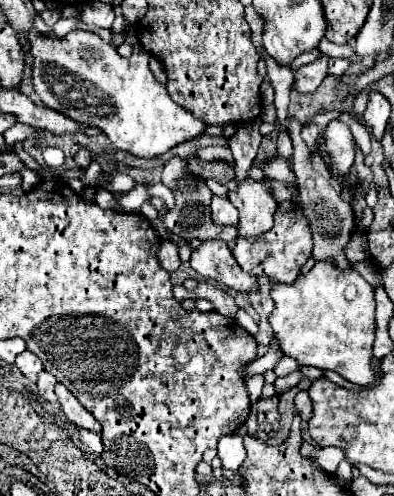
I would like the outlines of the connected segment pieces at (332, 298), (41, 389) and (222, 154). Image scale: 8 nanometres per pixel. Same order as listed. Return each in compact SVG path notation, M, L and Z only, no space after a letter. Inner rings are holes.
M316 261L314 269L306 275L300 275L296 283L274 283L272 285L272 299L276 303L274 311L268 317L268 323L274 331L274 337L280 343L284 355L294 357L300 367L318 367L336 371L346 381L356 385L368 385L374 381L372 371L372 343L374 343L374 289L366 283L362 275L354 269L340 271L334 267L332 261Z
M42 371L40 373L40 377L38 377L38 393L46 399L46 401L50 401L50 403L56 403L58 399L56 399L56 393L54 393L54 385L56 385L58 381L50 375L50 373L46 373L46 371Z
M204 147L196 151L196 157L202 161L226 161L226 165L234 169L234 157L228 147Z

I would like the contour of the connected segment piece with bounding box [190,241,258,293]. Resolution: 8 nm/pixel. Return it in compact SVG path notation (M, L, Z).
M204 241L202 247L192 251L190 265L202 277L216 279L218 283L222 283L234 291L240 291L240 293L258 291L256 277L238 269L234 255L224 241Z

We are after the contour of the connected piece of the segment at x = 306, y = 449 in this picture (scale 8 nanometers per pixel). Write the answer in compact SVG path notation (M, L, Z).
M303 442L300 453L304 457L316 459L320 467L327 473L335 473L341 461L348 461L343 450L333 446L317 449L311 444Z

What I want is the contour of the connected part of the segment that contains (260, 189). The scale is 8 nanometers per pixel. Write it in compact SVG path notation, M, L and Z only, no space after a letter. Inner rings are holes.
M266 179L244 181L242 185L238 185L236 193L228 193L228 199L240 211L238 237L254 239L272 229L278 203L270 195Z

